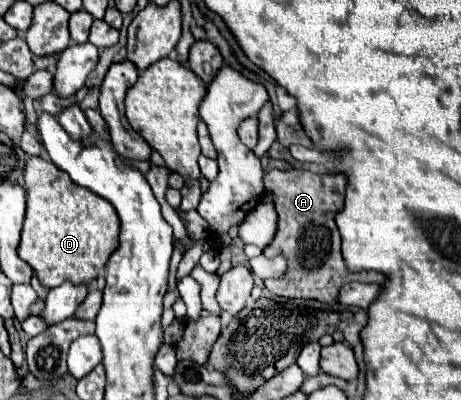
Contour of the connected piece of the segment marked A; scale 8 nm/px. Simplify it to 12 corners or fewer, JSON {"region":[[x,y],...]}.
{"region":[[272,169],[278,231],[264,255],[284,255],[286,299],[336,303],[342,285],[384,283],[352,273],[334,211],[344,175]]}

